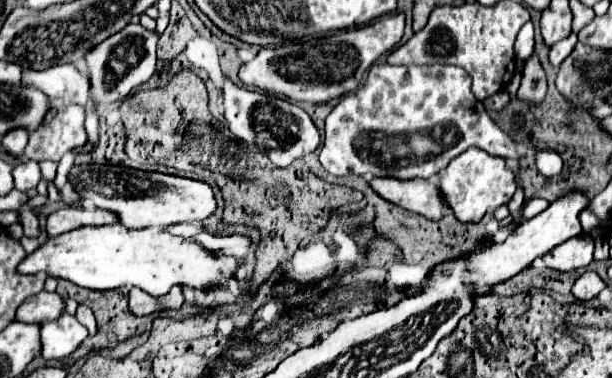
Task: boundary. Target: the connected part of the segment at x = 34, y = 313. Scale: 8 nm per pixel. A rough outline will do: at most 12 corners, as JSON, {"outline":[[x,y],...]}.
{"outline":[[56,292],[26,298],[16,312],[18,322],[56,320],[64,298]]}

